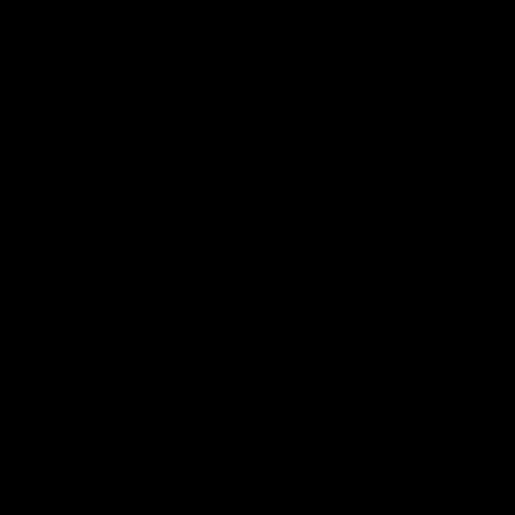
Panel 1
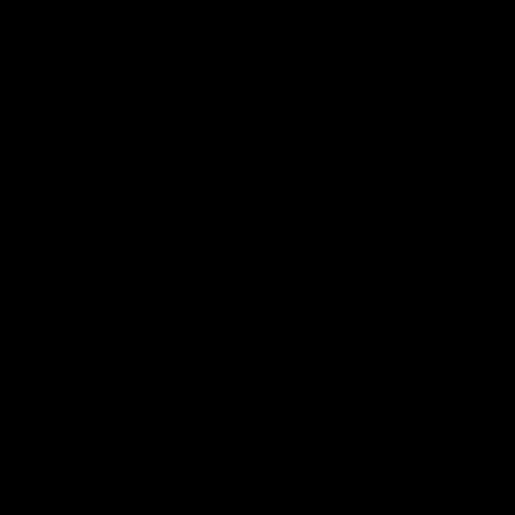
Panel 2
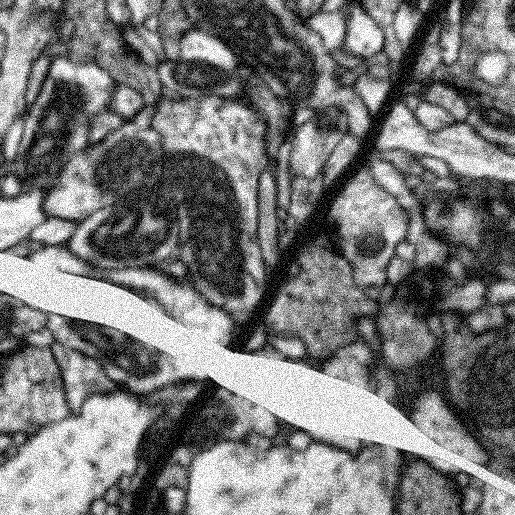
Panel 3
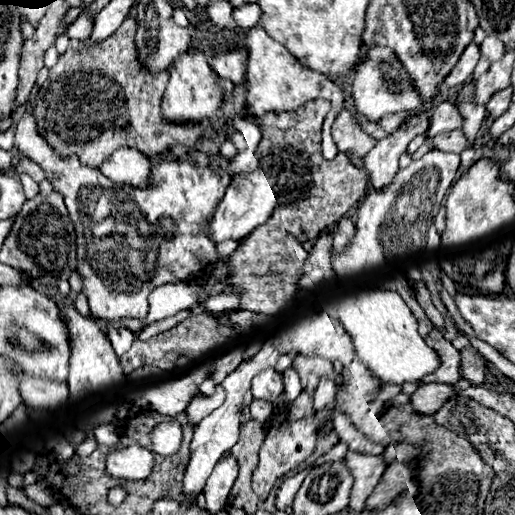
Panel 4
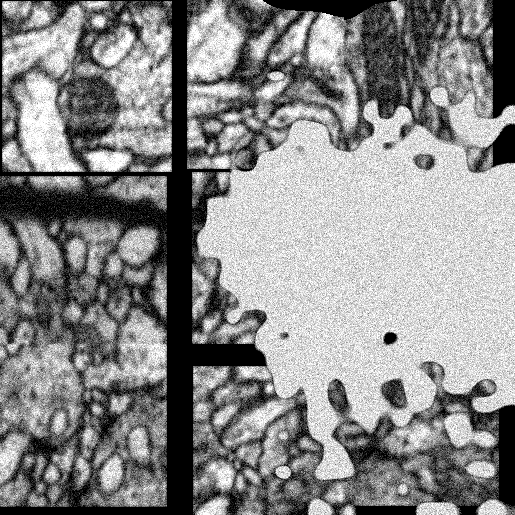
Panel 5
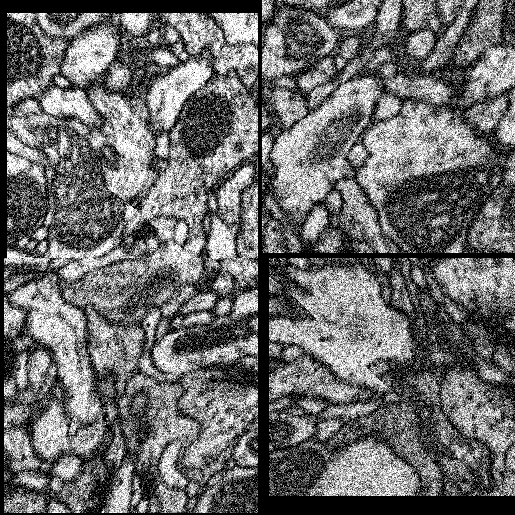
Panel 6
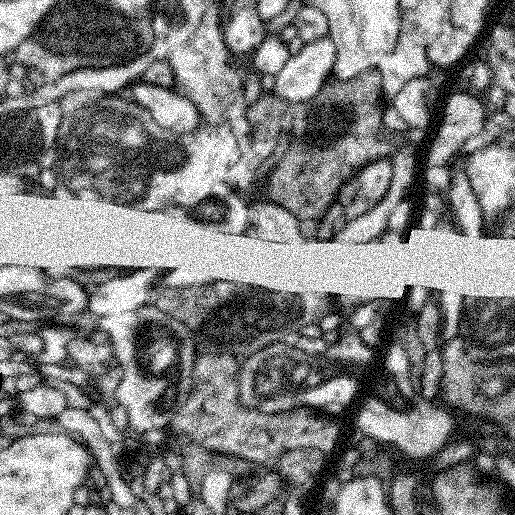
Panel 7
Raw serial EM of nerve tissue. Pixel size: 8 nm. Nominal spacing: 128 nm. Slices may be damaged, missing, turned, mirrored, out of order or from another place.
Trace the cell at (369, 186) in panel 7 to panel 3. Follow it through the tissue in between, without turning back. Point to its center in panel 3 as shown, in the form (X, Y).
(306, 200)

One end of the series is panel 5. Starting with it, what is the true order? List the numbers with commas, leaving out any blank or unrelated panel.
5, 4, 6, 7, 3

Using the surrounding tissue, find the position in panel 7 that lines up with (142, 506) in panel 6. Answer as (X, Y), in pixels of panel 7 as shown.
(179, 514)

